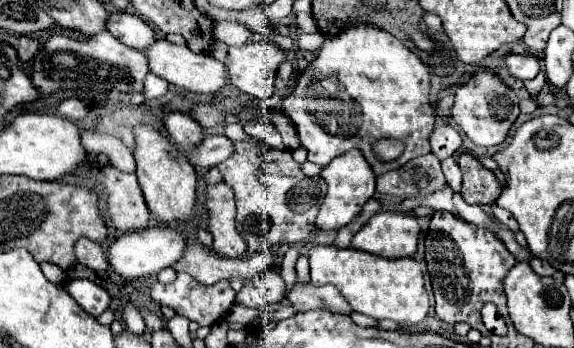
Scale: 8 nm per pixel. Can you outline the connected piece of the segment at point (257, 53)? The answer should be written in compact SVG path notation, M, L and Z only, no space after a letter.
M251 42L245 46L231 46L227 52L225 68L229 82L245 94L257 96L257 98L269 98L275 88L275 74L279 64L285 60L285 52L275 42Z

